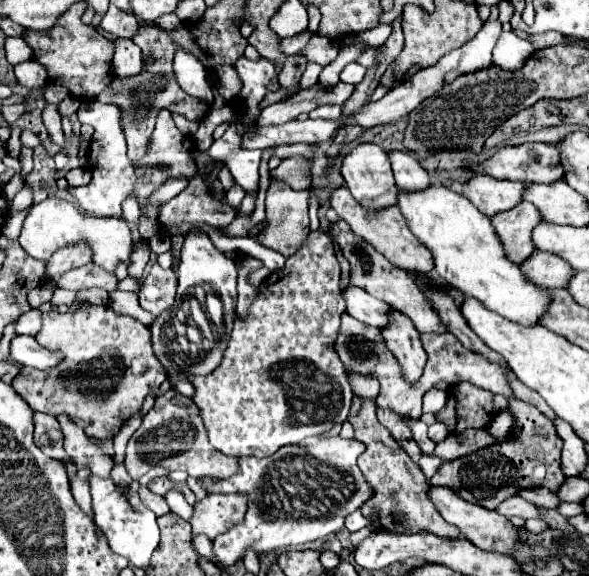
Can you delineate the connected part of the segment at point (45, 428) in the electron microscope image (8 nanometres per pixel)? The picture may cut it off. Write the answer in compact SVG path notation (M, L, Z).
M34 413L34 443L52 459L66 461L68 455L62 449L62 429L56 417L46 413Z

